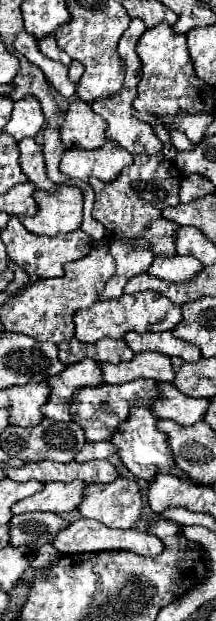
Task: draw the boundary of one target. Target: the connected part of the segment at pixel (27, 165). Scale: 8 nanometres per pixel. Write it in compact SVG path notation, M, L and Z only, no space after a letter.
M23 139L19 143L19 151L21 151L21 169L27 175L27 179L43 191L55 191L57 185L47 177L47 169L45 169L45 157L43 157L43 147L35 141L35 139Z

